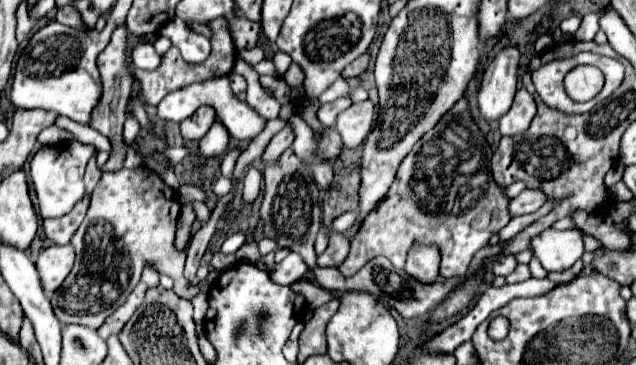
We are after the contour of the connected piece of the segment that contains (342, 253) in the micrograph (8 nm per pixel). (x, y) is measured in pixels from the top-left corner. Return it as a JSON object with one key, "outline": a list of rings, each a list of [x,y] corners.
{"outline":[[[329,233],[329,247],[317,257],[319,267],[339,267],[349,255],[349,239],[339,233]]]}

